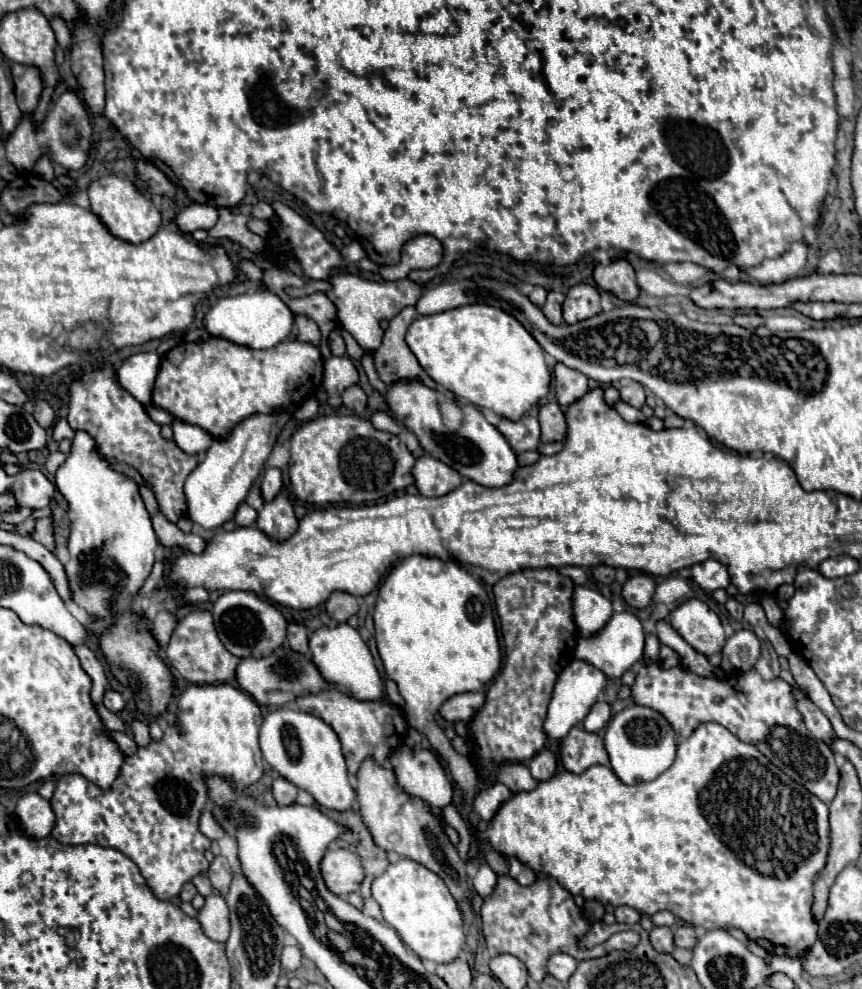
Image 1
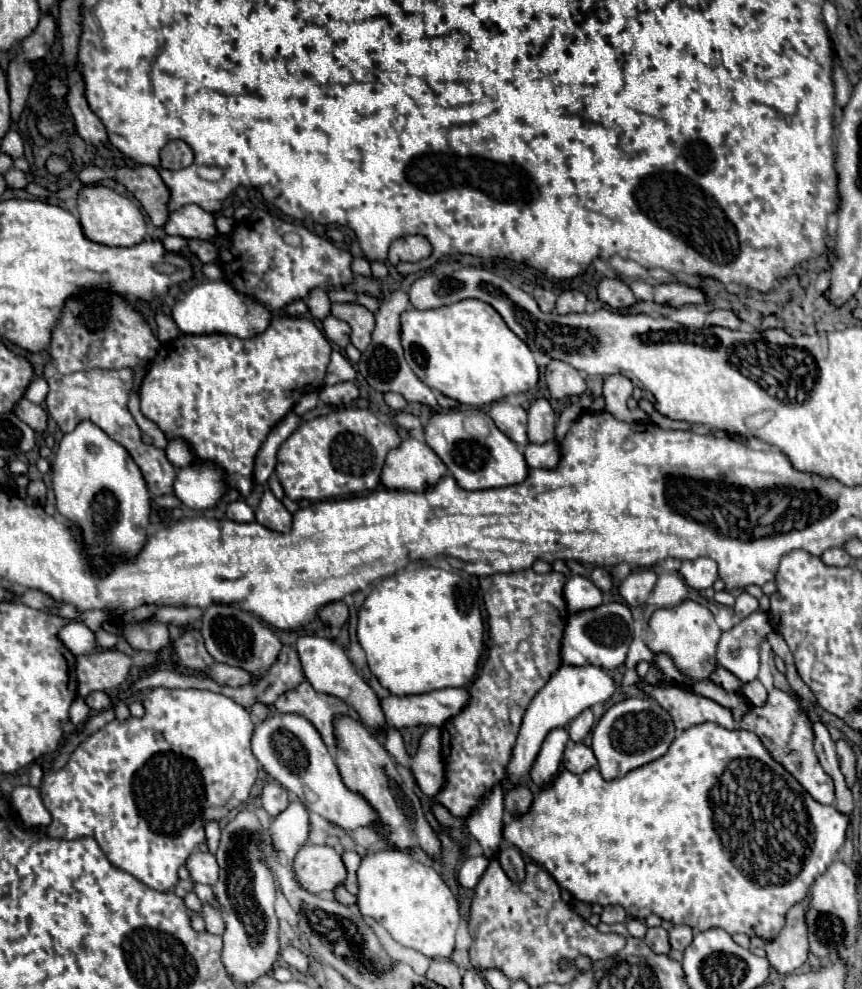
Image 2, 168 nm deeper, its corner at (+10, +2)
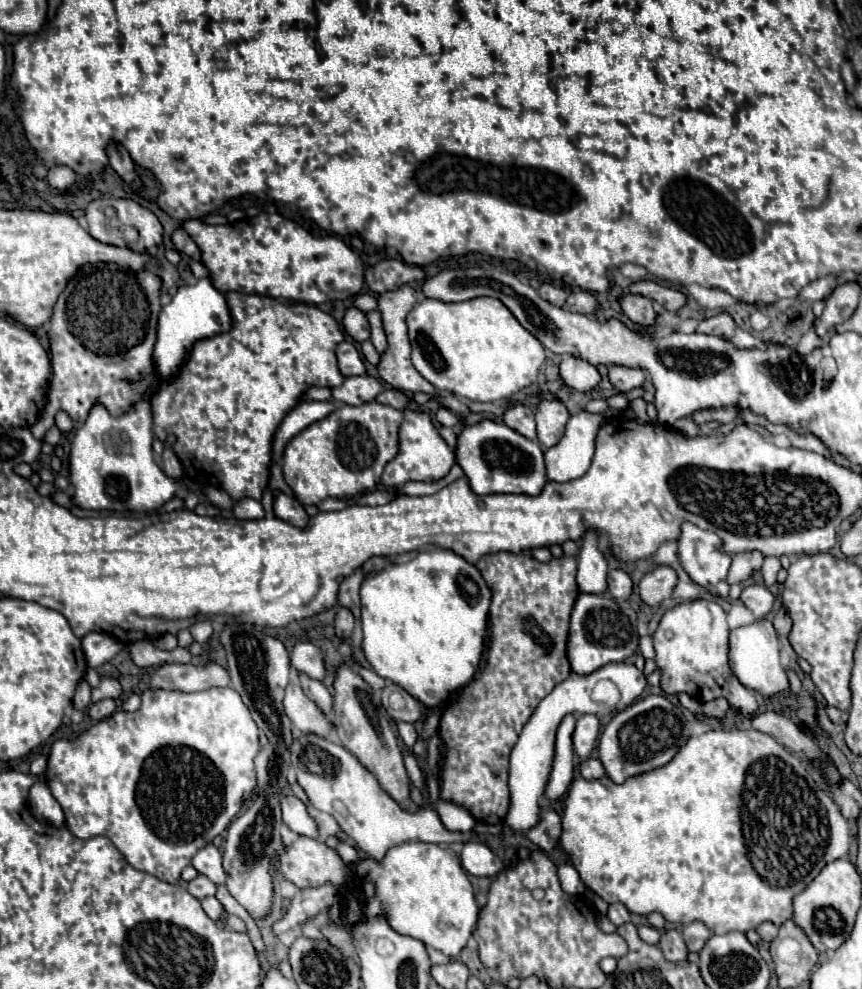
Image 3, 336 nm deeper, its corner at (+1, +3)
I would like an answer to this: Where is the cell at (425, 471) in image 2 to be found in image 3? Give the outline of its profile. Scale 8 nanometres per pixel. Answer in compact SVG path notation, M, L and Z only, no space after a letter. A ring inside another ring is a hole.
M410 409L404 411L404 423L400 429L400 451L398 455L386 465L384 475L382 475L382 485L384 487L402 487L408 481L438 481L442 479L450 467L454 465L454 451L442 441L438 435L438 429L430 421L426 413L414 413Z

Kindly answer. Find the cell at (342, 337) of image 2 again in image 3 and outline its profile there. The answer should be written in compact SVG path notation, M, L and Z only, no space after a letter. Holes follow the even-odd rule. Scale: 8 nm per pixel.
M350 307L346 313L344 313L344 331L358 343L366 341L370 337L370 327L368 327L368 321L366 321L366 315L356 309L356 307Z

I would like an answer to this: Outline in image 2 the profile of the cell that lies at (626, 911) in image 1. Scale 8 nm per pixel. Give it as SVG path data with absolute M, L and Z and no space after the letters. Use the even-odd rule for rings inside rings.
M605 906L603 912L601 912L600 919L605 924L622 923L627 920L627 914L625 914L625 910L621 906Z

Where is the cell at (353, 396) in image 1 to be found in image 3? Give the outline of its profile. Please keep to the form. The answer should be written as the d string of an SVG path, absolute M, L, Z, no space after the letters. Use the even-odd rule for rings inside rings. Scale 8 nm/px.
M362 375L362 377L348 377L338 389L332 389L334 401L346 403L346 405L364 405L368 401L374 401L374 397L382 391L382 385L378 379Z

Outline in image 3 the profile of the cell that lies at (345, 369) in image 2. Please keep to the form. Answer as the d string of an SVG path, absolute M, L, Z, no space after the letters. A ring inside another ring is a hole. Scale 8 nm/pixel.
M340 343L336 349L336 357L338 357L338 367L340 373L344 377L354 377L354 375L364 375L364 363L356 351L356 347L352 343Z

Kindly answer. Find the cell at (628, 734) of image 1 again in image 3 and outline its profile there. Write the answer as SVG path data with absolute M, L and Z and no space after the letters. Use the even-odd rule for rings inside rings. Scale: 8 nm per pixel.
M648 695L644 699L634 701L630 707L612 717L612 721L602 731L598 757L606 769L606 775L614 783L624 783L632 775L652 771L672 761L672 757L680 751L688 737L690 731L682 707L672 705L662 695Z

